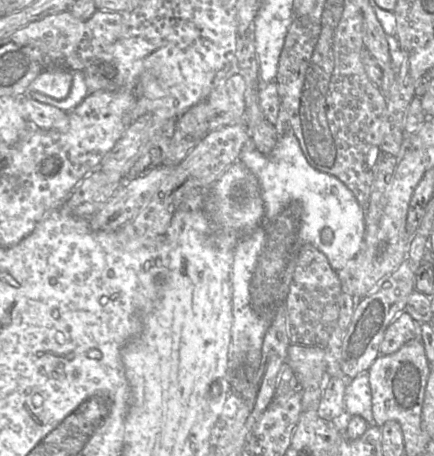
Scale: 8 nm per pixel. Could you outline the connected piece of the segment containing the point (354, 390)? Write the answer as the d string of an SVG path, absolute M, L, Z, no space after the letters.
M368 372L346 381L344 405L349 415L361 416L368 425L376 425L372 413L372 392Z

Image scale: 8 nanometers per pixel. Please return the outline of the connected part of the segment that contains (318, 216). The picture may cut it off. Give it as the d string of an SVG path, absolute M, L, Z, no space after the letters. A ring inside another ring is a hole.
M292 131L287 132L286 134L280 134L275 147L269 154L260 153L256 149L253 140L249 139L241 149L238 159L257 177L259 181L261 197L264 202L264 215L260 224L252 232L248 233L248 235L243 236L238 241L233 251L233 264L231 268L232 326L231 340L229 344L229 371L231 370L231 368L240 368L241 366L245 366L247 368L254 368L257 370L261 360L262 345L265 334L269 329L271 323L273 322L278 310L286 302L301 248L305 244L313 245L316 249L318 249L327 257L330 266L335 271L338 271L342 269L359 252L365 233L365 209L363 209L359 205L353 193L347 188L347 186L342 181L340 181L335 176L316 170L308 163L302 152L300 144ZM325 228L330 229L333 233L332 241L327 244L321 241L321 232Z

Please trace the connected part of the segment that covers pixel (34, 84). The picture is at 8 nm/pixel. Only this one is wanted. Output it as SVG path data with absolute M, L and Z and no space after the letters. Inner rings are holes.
M52 67L42 71L30 84L29 91L42 93L46 96L62 99L71 89L72 71L62 67Z

